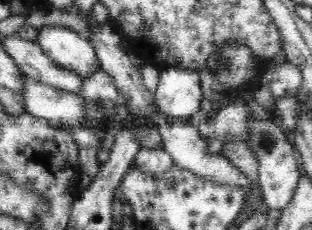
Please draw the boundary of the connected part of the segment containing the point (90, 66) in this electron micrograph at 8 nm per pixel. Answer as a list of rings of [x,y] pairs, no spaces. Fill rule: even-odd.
[[[43,26],[38,29],[35,43],[57,66],[85,79],[101,69],[96,51],[84,33],[65,26]]]

